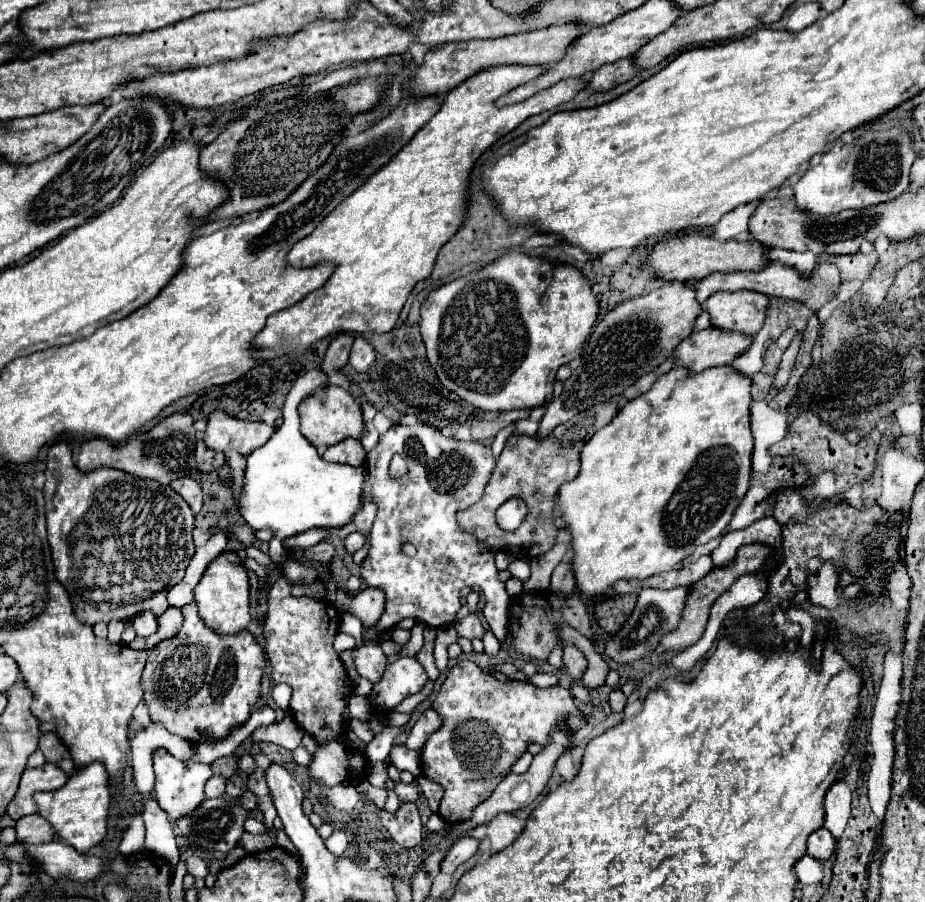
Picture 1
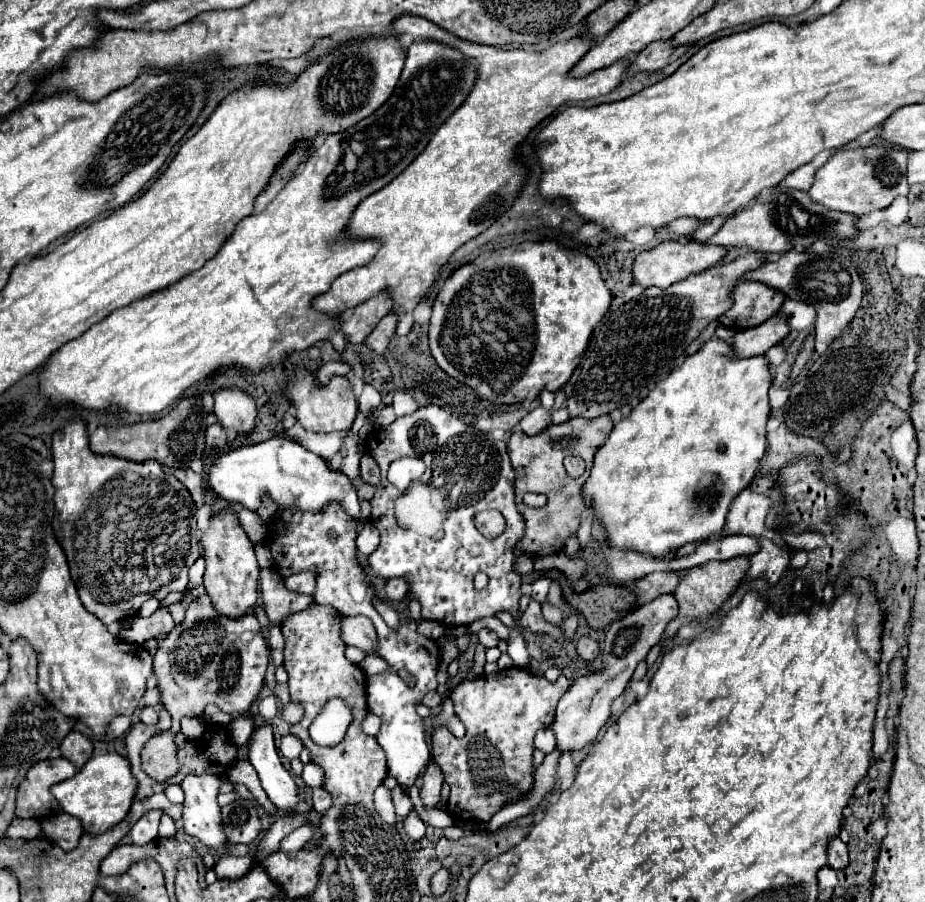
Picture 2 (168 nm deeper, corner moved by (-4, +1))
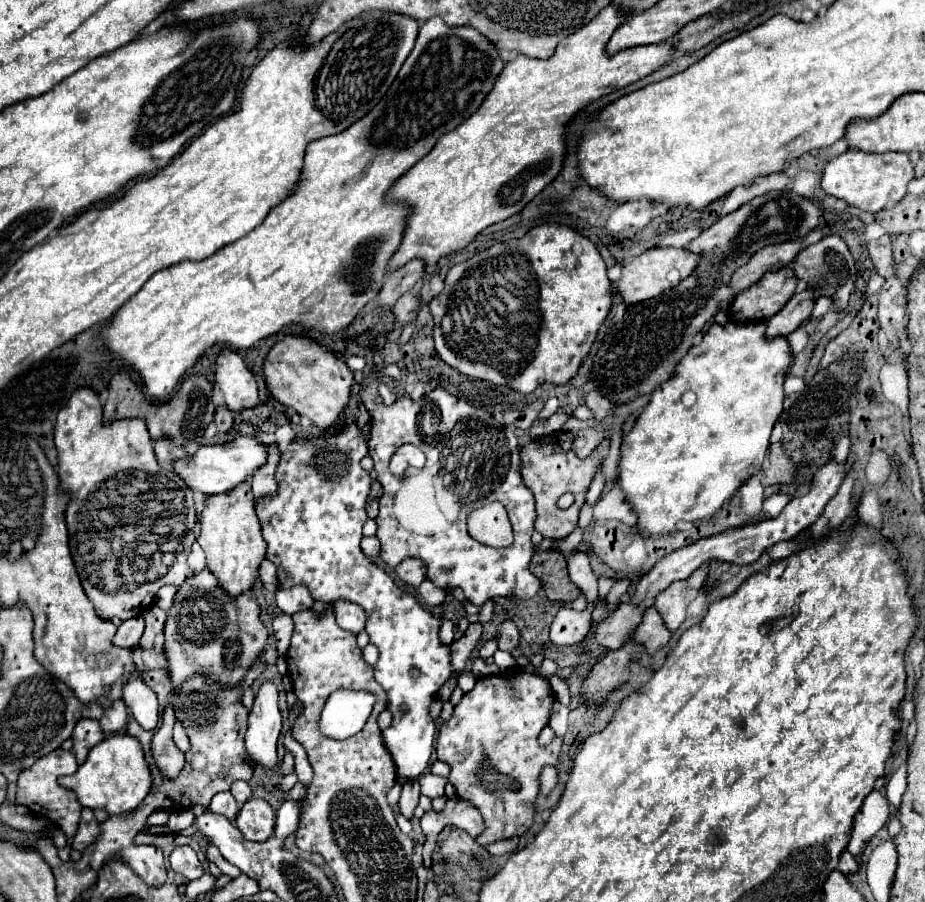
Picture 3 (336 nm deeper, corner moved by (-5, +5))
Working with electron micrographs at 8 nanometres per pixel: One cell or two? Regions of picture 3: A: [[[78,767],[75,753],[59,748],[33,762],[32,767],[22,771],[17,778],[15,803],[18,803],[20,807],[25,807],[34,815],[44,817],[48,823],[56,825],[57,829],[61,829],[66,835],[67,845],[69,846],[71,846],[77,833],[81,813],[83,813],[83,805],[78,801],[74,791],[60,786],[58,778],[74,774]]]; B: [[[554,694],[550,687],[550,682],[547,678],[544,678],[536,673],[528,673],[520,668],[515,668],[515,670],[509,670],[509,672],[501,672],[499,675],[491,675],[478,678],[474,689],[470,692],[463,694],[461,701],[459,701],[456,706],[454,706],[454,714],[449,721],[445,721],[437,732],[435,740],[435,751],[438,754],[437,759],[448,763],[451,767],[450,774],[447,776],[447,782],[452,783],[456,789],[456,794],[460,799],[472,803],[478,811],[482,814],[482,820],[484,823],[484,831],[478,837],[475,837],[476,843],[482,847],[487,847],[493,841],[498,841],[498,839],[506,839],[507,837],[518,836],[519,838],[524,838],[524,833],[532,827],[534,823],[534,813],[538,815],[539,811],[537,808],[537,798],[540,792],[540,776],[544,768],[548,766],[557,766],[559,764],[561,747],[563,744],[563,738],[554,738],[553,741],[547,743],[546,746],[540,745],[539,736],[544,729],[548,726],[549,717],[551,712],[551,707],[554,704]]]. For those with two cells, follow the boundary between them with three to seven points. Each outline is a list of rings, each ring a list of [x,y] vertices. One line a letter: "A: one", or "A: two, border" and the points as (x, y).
A: one
B: one

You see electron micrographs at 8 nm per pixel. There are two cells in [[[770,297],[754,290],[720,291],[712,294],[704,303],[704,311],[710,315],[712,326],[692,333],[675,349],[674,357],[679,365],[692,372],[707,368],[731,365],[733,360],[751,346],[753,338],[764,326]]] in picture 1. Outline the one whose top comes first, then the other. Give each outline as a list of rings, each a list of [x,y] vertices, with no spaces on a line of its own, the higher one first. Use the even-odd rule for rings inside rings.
[[[754,290],[720,291],[704,303],[716,328],[756,336],[764,326],[770,297]]]
[[[712,325],[683,340],[673,356],[680,366],[692,372],[701,372],[707,368],[731,365],[751,346],[753,338],[755,336],[721,330]]]

